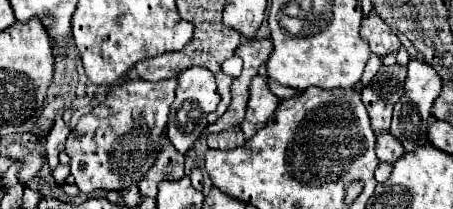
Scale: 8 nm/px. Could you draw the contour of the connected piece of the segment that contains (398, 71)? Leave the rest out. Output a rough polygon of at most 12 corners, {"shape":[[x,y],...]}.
{"shape":[[381,66],[361,90],[373,132],[391,126],[405,66]]}

